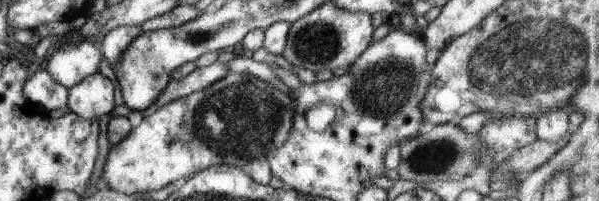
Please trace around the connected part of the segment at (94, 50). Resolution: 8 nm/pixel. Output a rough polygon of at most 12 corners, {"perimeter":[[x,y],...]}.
{"perimeter":[[92,40],[58,46],[46,72],[69,89],[98,70]]}

